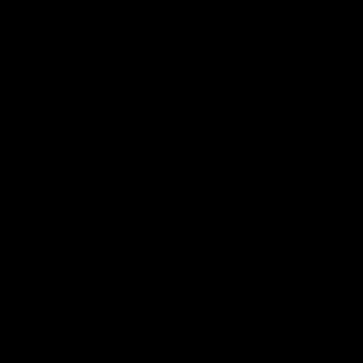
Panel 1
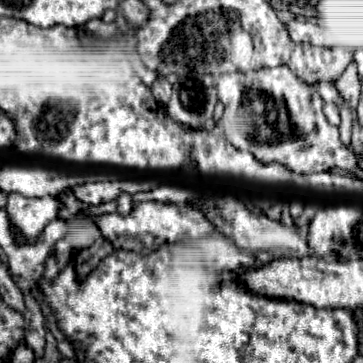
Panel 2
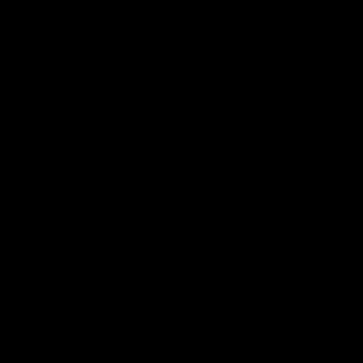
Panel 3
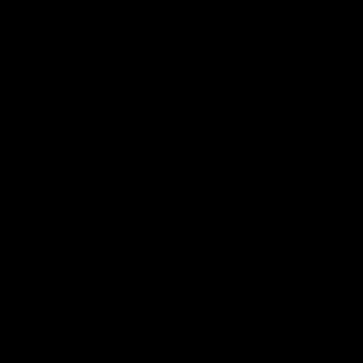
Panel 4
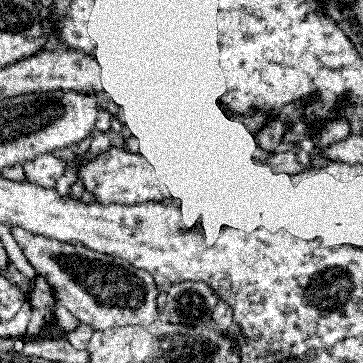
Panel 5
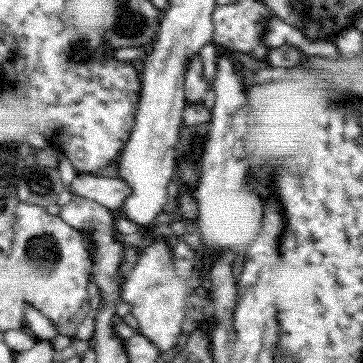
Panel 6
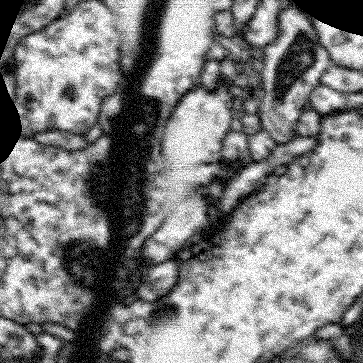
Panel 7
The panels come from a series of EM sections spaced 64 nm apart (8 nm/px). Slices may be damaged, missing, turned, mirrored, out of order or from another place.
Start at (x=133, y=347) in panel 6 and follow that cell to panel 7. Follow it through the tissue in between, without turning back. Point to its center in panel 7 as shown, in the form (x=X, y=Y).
(x=263, y=28)

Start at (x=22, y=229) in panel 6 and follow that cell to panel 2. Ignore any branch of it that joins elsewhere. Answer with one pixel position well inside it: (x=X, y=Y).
(x=277, y=121)

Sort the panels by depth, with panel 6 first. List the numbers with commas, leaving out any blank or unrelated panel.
6, 2, 5, 7

